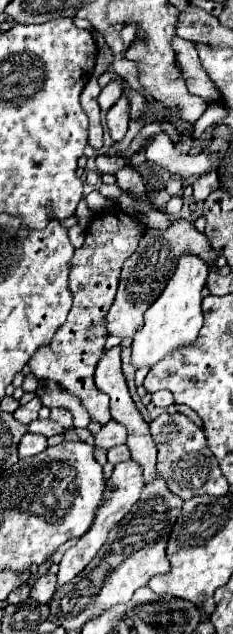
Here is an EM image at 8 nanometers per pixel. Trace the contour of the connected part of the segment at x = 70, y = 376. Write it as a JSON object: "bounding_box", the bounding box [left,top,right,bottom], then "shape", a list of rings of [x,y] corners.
{"bounding_box":[28,209,146,425],"shape":[[[114,209],[114,211],[100,211],[92,217],[90,227],[86,229],[86,241],[80,249],[76,249],[72,257],[70,267],[70,279],[68,289],[74,297],[72,311],[64,325],[58,327],[56,335],[52,337],[48,347],[40,347],[28,361],[28,367],[34,377],[38,379],[52,379],[62,385],[62,389],[76,395],[84,407],[90,413],[92,421],[98,421],[106,425],[110,421],[110,409],[108,409],[108,395],[102,393],[94,385],[94,371],[96,363],[100,361],[100,355],[104,353],[106,345],[106,323],[104,315],[114,303],[122,263],[136,251],[140,237],[144,235],[146,227],[140,219]]]}

